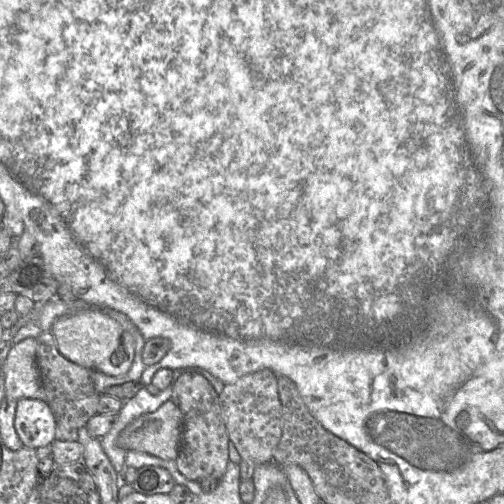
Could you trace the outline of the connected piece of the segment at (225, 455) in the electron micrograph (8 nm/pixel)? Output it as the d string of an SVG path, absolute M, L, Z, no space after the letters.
M197 370L183 371L174 382L171 399L182 411L181 442L176 459L177 469L188 480L206 477L222 479L229 462L229 435L223 419L219 394Z

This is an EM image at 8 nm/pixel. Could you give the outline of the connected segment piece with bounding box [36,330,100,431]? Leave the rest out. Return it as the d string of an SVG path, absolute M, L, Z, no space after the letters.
M44 331L37 338L36 365L47 402L52 408L56 418L67 424L71 430L86 427L88 421L97 415L100 393L91 379L91 370L76 365L63 357L56 345L51 332Z

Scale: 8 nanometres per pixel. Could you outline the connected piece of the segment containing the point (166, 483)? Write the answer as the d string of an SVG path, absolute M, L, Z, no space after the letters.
M144 466L136 470L134 481L130 486L144 495L169 494L176 482L171 473L159 466Z

